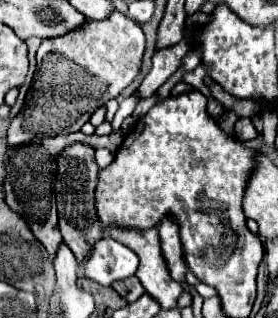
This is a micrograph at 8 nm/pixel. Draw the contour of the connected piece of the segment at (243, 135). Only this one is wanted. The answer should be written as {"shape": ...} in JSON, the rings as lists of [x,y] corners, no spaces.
{"shape":[[[239,118],[235,124],[235,132],[237,132],[239,140],[253,140],[259,136],[259,132],[255,130],[255,126],[251,124],[249,118]]]}

